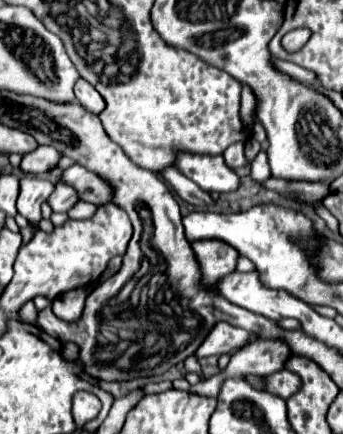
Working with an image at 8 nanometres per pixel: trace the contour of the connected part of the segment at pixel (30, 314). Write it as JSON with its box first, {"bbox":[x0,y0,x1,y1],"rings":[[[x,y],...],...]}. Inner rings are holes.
{"bbox":[20,302,38,324],"rings":[[[26,302],[22,308],[20,308],[20,322],[28,322],[28,324],[36,324],[36,318],[38,318],[38,310],[32,308],[34,304],[32,302]]]}

